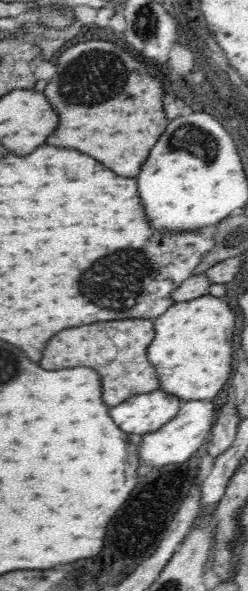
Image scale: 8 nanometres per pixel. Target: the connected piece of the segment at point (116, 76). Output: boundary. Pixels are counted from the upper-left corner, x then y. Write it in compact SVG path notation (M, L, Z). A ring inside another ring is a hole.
M92 40L75 43L57 58L57 72L44 94L60 112L60 126L48 144L78 148L96 158L118 176L138 176L152 146L158 142L168 120L164 114L162 82L146 64L112 42ZM102 92L108 98L102 98Z

